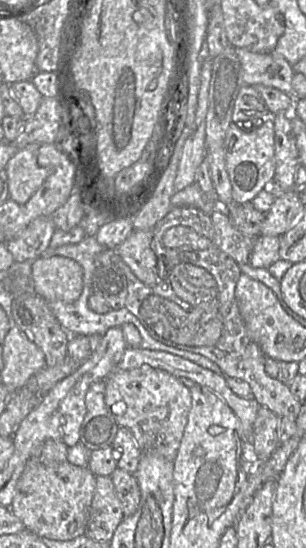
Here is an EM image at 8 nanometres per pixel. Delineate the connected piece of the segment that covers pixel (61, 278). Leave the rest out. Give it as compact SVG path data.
M39 257L32 264L32 283L34 292L47 302L72 304L82 292L83 269L66 257Z

